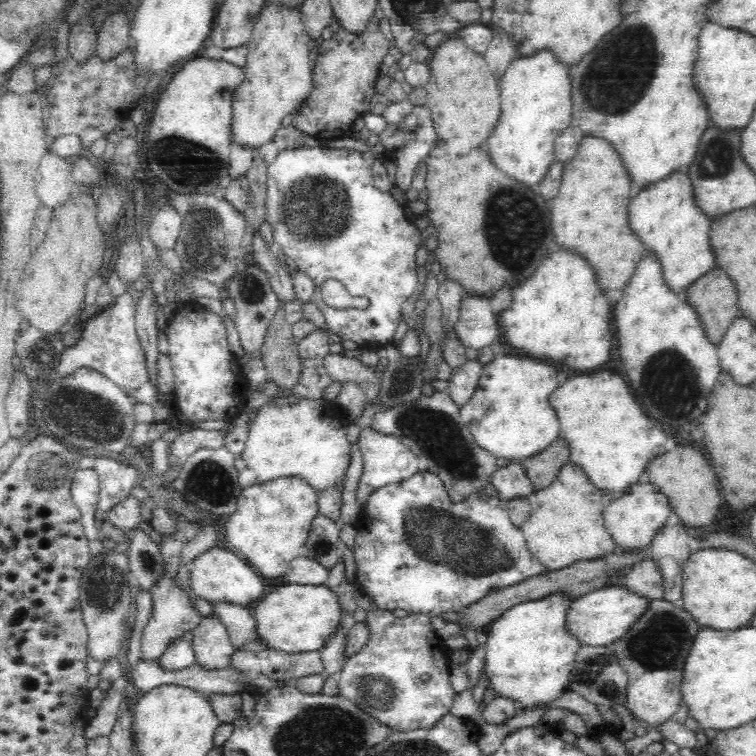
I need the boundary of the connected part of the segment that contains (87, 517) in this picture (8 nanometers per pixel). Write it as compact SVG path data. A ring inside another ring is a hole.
M78 468L71 482L72 500L82 513L82 522L89 540L99 537L96 512L100 500L100 487L98 474L93 470Z

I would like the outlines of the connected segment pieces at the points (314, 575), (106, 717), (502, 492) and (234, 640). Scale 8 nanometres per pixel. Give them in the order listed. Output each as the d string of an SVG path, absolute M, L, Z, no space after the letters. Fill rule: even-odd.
M301 555L290 563L282 584L300 584L302 586L325 586L330 571L318 561Z
M122 677L112 682L112 686L104 692L105 698L98 706L96 716L91 718L88 728L85 729L86 733L88 733L88 738L102 735L109 736L112 732L113 726L117 721L121 694L126 686L126 677Z
M517 463L496 469L489 476L489 481L494 485L496 494L507 501L527 497L534 492L523 467Z
M215 602L211 616L223 624L229 641L237 648L253 640L254 619L248 607L232 602Z

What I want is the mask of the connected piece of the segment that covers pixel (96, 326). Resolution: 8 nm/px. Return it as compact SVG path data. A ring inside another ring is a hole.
M125 292L114 297L114 301L99 313L82 322L80 338L76 344L68 346L61 355L58 370L62 376L72 374L78 368L90 366L92 370L109 378L119 388L129 394L134 401L150 404L153 408L154 421L164 423L170 419L172 405L170 399L163 399L150 379L150 368L146 352L142 347L135 326L136 300Z

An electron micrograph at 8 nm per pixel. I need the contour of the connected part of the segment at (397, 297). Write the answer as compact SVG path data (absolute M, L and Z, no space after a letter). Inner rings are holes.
M320 145L314 146L292 146L278 151L276 157L267 165L266 173L266 194L265 194L265 220L266 224L272 228L273 242L282 247L286 258L290 258L294 262L294 266L298 270L306 272L313 278L315 286L314 296L311 302L316 304L320 312L324 315L324 328L329 334L339 335L344 340L350 340L360 348L372 347L376 348L383 346L388 342L392 342L392 338L401 320L400 310L403 302L406 302L418 284L416 269L420 266L420 234L421 231L416 229L409 222L404 212L404 206L400 205L389 192L382 192L373 185L371 166L364 161L362 156L363 151L358 151L356 148L326 148ZM327 278L335 278L340 280L345 285L352 298L360 298L366 296L369 300L367 308L356 308L356 306L346 306L346 308L334 308L329 306L322 298L322 290L320 286Z

